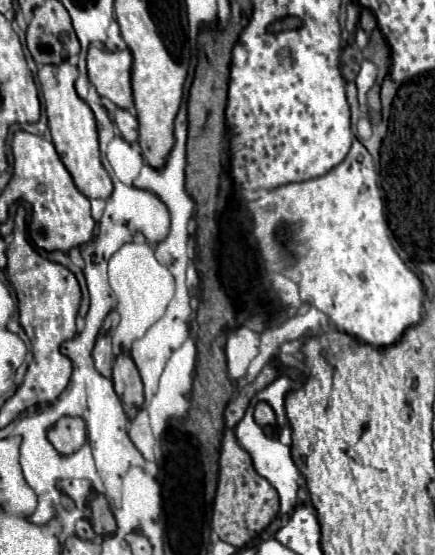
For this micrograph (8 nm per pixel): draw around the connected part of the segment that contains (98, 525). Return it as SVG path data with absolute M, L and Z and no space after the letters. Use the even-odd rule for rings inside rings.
M97 495L93 501L91 501L91 511L93 511L93 529L99 537L105 537L105 535L113 535L117 531L117 525L115 525L115 517L109 509L109 503L103 495Z

